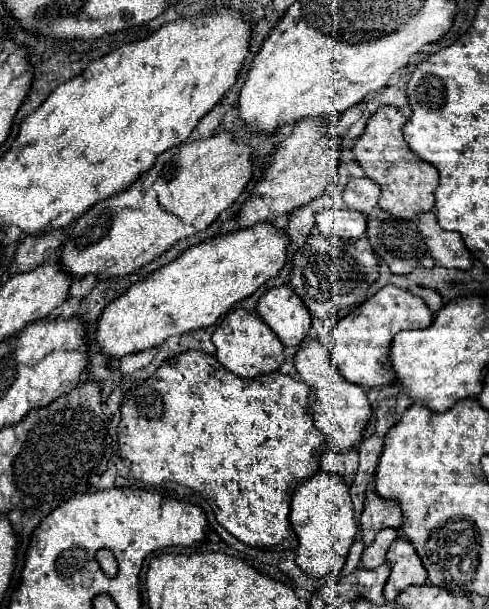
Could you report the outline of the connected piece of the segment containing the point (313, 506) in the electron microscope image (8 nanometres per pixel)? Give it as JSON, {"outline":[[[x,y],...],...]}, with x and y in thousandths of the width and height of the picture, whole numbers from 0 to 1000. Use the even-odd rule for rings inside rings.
{"outline":[[[652,773],[644,783],[611,796],[595,819],[595,865],[611,885],[603,924],[628,947],[652,951],[669,941],[693,938],[706,928],[714,898],[730,875],[710,793],[689,780]]]}

